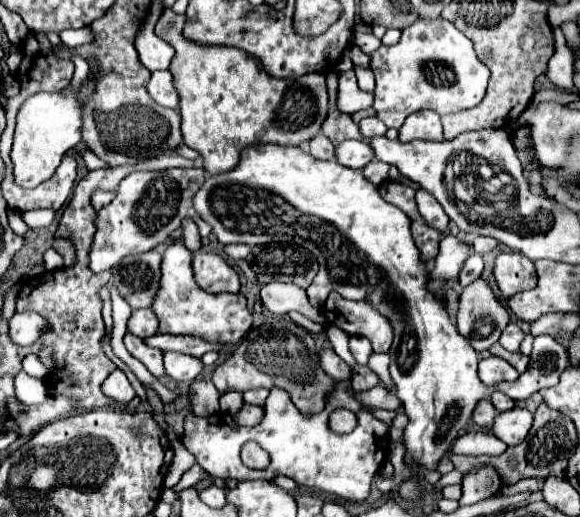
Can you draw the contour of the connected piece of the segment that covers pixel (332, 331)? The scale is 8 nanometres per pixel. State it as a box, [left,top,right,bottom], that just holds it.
[325,325,356,365]

